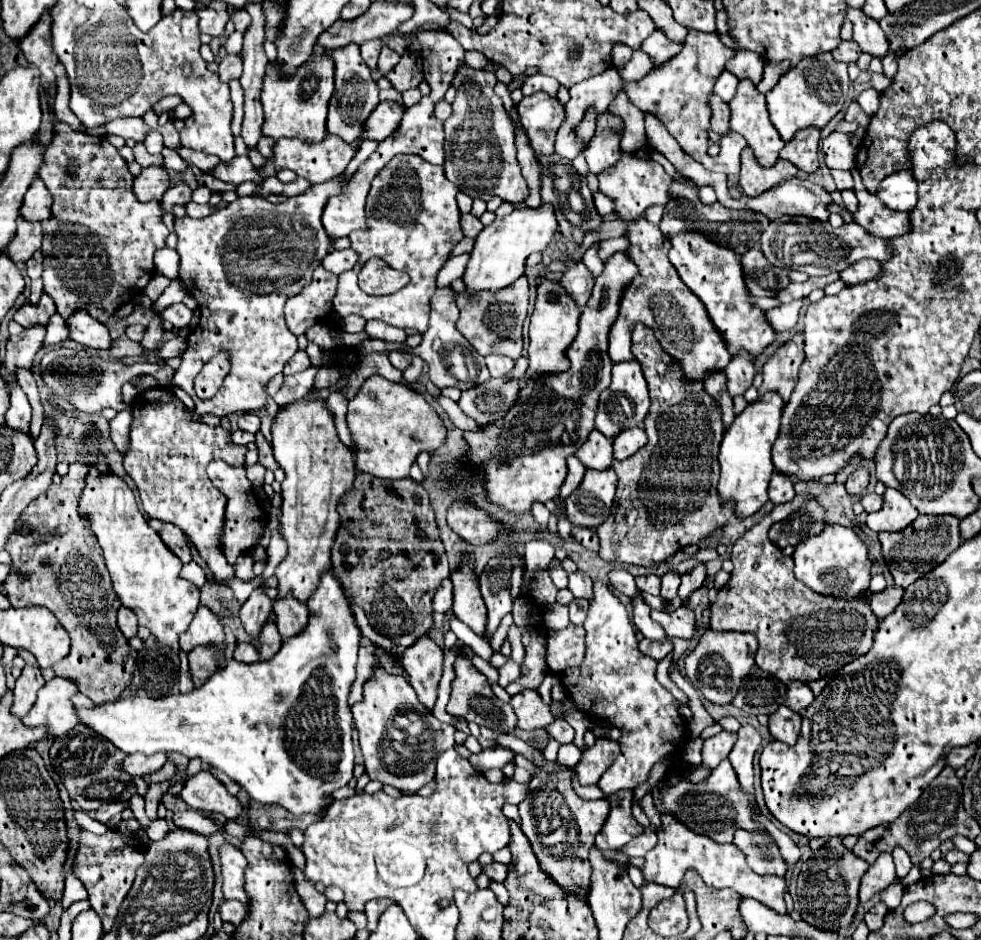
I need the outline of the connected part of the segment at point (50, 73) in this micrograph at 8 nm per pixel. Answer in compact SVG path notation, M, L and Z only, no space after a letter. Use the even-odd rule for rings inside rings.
M45 11L41 19L29 29L29 33L19 41L19 47L27 61L41 71L41 83L49 97L55 95L55 65L57 55L51 49L51 17Z

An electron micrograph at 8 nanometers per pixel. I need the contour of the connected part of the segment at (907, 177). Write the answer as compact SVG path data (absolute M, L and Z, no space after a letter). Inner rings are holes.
M897 171L881 181L875 195L893 211L909 211L917 203L917 183L911 171Z

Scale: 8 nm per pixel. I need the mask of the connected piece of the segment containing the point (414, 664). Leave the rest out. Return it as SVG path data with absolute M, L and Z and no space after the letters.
M421 635L415 645L405 647L403 667L409 675L411 687L421 697L421 703L427 709L433 709L437 699L437 685L443 671L441 647L429 635Z

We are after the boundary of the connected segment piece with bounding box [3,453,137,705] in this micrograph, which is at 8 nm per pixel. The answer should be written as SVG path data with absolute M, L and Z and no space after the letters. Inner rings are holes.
M95 453L95 457L95 463L71 463L69 473L59 485L51 483L41 497L25 507L21 521L31 533L13 533L13 537L9 537L5 549L13 563L3 589L7 591L11 607L43 605L61 621L71 637L71 651L53 667L53 671L59 677L73 677L83 695L95 705L103 705L119 699L123 689L131 683L137 651L129 647L125 637L121 637L117 627L117 609L121 603L117 601L117 593L113 593L97 537L87 527L87 519L79 513L79 501L89 469L97 467L103 473L111 471L107 457L101 453ZM59 581L65 589L65 597L59 597Z

